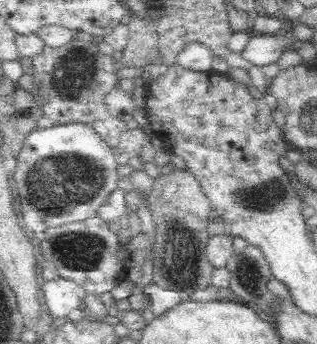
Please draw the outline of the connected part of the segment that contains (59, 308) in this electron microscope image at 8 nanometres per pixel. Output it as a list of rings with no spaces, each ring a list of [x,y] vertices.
[[[63,277],[45,281],[41,288],[50,314],[55,318],[67,318],[73,311],[83,308],[86,291],[73,281]]]

